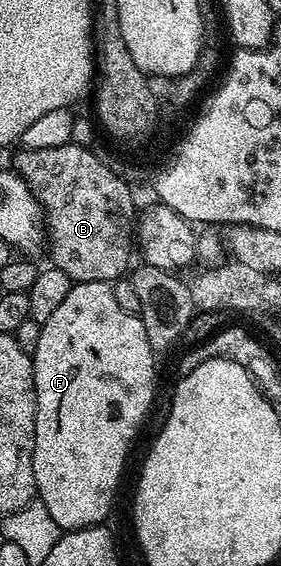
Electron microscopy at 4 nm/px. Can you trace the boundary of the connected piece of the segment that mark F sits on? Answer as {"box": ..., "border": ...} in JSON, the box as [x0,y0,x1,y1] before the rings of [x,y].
{"box":[34,281,155,530],"border":[[[79,281],[68,291],[63,305],[41,325],[40,343],[36,343],[34,359],[34,386],[36,387],[36,431],[34,432],[34,474],[36,475],[37,500],[48,507],[48,515],[56,519],[59,530],[88,529],[98,527],[114,509],[114,496],[118,493],[118,484],[122,481],[122,472],[126,469],[126,456],[130,453],[130,444],[154,401],[154,357],[155,349],[148,343],[144,323],[137,313],[124,311],[116,303],[114,287],[108,281]]]}

